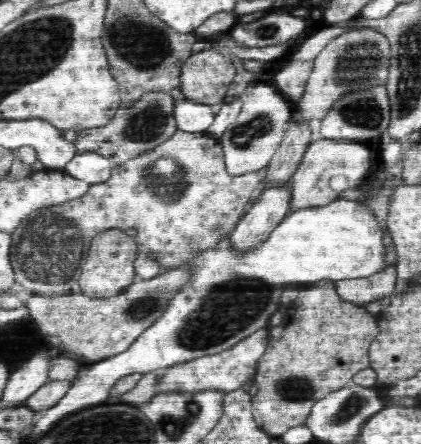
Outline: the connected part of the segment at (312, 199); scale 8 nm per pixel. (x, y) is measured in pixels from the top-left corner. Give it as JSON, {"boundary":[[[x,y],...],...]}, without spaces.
{"boundary":[[[321,139],[308,145],[300,166],[294,172],[290,180],[291,199],[289,200],[289,212],[302,210],[302,208],[316,208],[326,206],[340,195],[330,189],[330,179],[334,176],[345,176],[349,188],[359,186],[370,173],[370,151],[366,142]]]}

